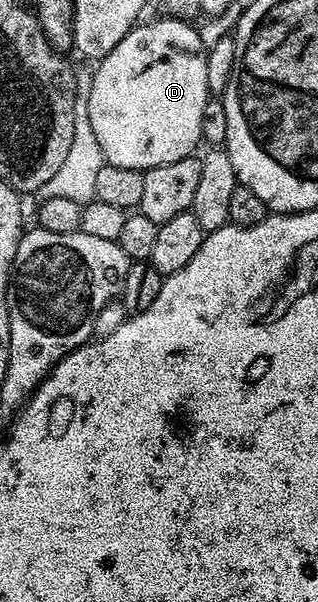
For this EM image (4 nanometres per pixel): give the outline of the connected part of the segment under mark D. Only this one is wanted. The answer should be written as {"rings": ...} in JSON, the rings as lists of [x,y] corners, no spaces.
{"rings":[[[181,17],[154,19],[151,23],[139,22],[97,64],[94,80],[86,91],[88,97],[88,121],[96,141],[100,141],[102,158],[106,163],[120,169],[146,171],[156,165],[168,165],[172,161],[189,159],[202,143],[200,117],[204,105],[211,99],[208,89],[208,65],[200,50],[189,51],[186,47],[203,46],[198,36],[198,27]]]}

